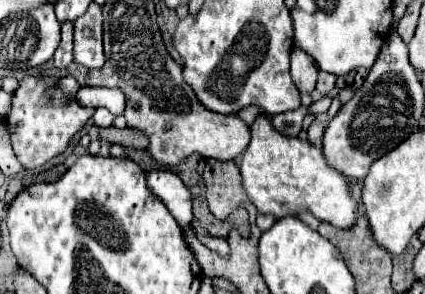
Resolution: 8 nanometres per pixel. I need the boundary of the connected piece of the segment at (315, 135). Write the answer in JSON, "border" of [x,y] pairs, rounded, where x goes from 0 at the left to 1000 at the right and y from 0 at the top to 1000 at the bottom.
{"border":[[[741,405],[741,412],[732,418],[732,432],[722,439],[722,452],[727,452],[727,480],[732,480],[732,486],[751,486],[755,466],[760,466],[760,446],[765,446],[765,418],[751,412],[751,405]]]}

